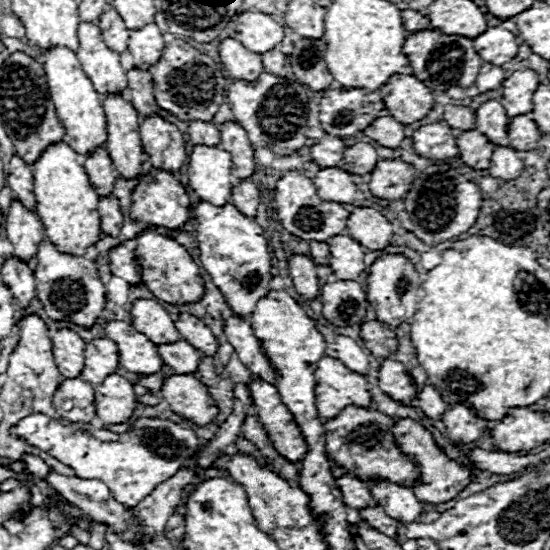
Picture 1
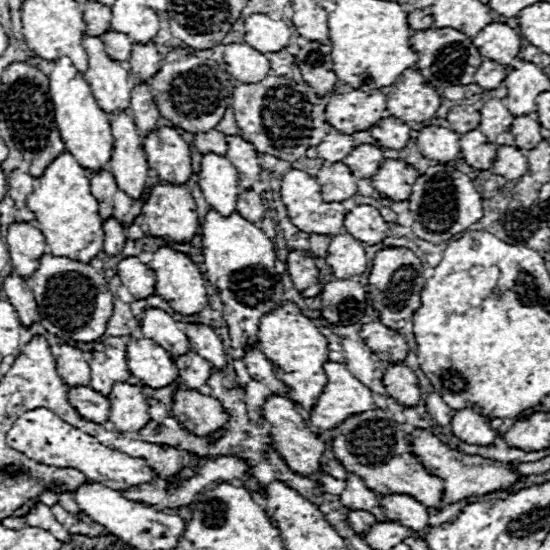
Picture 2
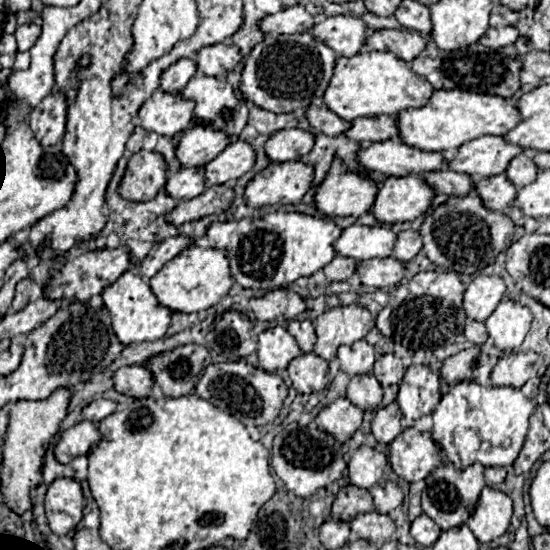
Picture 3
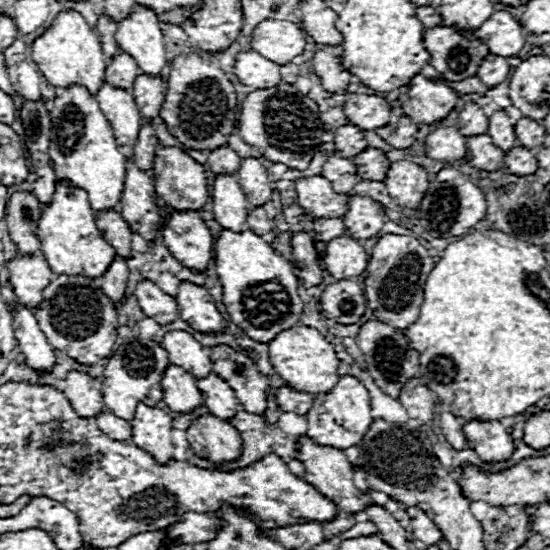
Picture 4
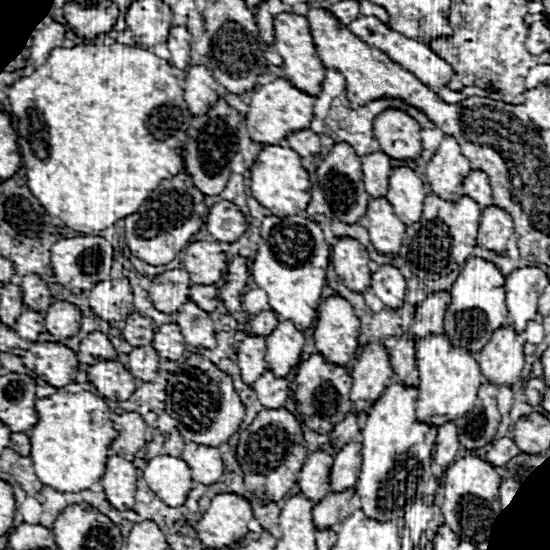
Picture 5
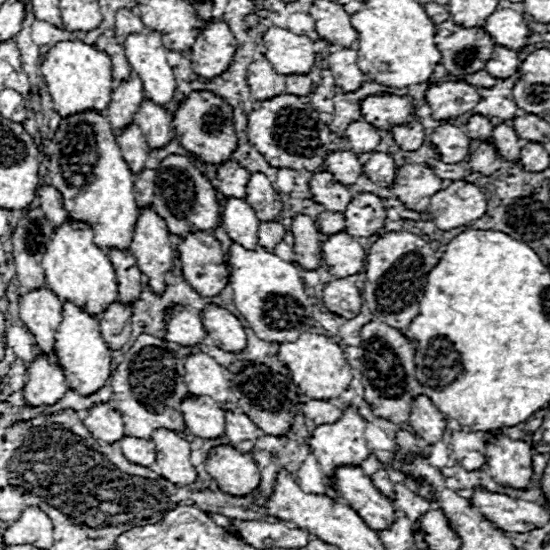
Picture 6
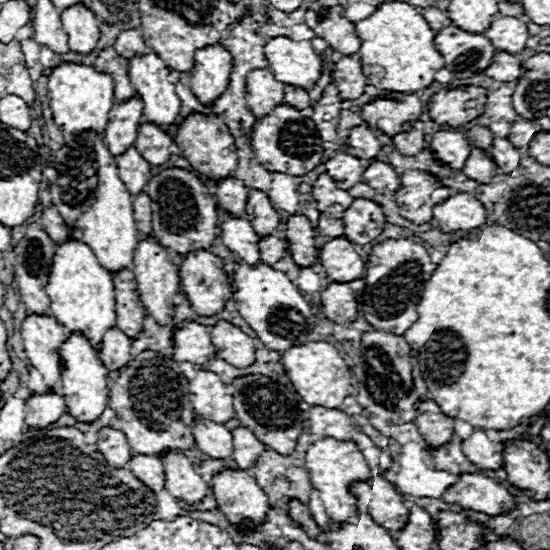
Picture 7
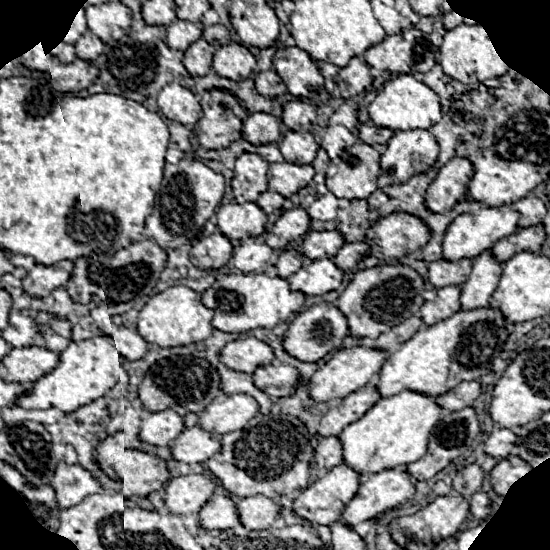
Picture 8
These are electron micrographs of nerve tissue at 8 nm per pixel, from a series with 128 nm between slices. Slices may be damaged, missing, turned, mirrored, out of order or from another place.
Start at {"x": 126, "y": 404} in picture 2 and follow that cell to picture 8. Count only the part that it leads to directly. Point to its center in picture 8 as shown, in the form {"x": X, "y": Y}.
{"x": 185, "y": 495}

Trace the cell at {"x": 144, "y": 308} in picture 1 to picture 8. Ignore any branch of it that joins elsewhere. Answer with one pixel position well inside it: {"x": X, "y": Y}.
{"x": 233, "y": 414}

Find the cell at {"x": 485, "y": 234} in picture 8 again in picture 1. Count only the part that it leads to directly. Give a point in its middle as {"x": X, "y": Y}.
{"x": 133, "y": 1}

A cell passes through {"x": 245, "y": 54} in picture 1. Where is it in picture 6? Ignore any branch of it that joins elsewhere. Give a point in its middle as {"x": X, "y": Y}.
{"x": 264, "y": 84}

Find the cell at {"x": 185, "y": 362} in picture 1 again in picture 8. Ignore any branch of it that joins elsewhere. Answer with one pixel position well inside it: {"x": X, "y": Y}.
{"x": 159, "y": 428}

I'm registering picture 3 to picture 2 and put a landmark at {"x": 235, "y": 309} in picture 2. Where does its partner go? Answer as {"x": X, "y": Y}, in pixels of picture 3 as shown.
{"x": 251, "y": 229}

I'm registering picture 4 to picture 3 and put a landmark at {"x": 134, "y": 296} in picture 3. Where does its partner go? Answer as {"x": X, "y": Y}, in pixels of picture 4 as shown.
{"x": 326, "y": 408}

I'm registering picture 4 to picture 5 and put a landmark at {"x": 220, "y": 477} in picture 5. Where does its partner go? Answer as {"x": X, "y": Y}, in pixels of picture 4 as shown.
{"x": 238, "y": 69}

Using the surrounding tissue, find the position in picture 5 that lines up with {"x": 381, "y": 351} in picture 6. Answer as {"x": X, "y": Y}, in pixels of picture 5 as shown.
{"x": 212, "y": 161}

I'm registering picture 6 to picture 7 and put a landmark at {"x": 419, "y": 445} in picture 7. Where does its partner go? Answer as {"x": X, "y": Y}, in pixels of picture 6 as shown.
{"x": 416, "y": 452}

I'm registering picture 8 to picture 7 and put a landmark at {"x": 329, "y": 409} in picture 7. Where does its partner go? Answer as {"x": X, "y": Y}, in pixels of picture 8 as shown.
{"x": 147, "y": 338}

